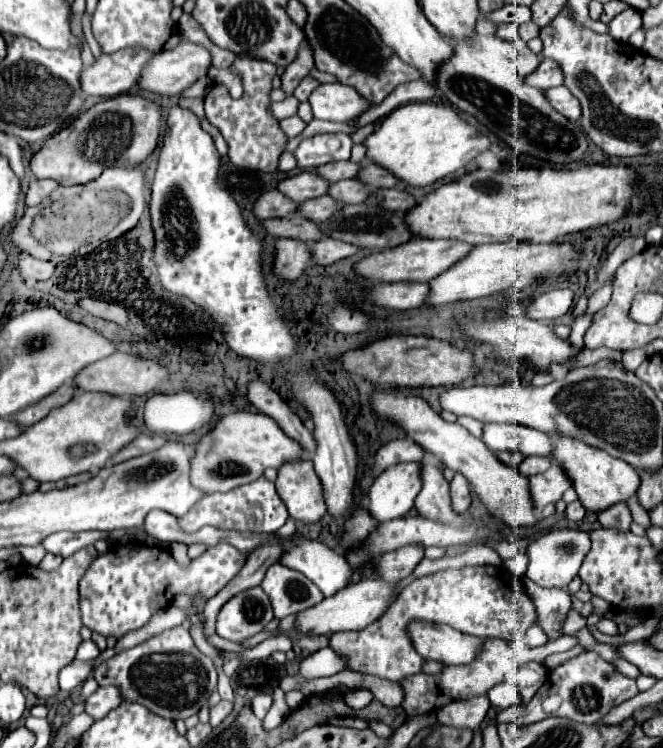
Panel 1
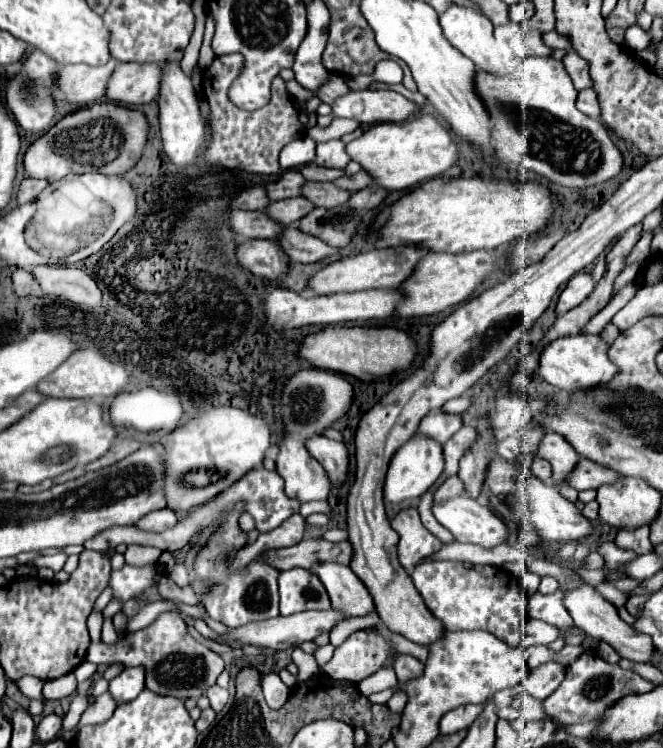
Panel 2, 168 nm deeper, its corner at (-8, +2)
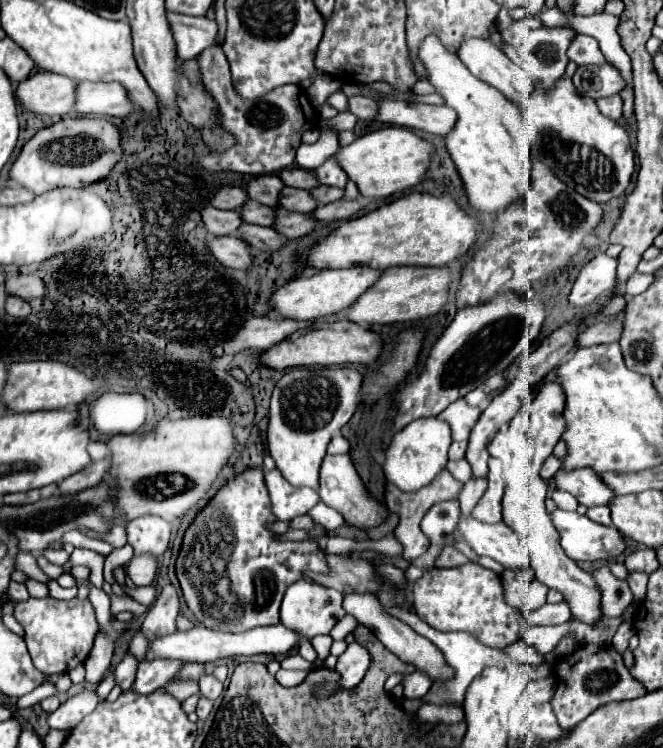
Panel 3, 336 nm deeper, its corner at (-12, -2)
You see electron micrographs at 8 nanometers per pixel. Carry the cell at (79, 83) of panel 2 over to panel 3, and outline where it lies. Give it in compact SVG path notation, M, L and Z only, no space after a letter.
M38 71L16 89L20 105L44 115L70 115L76 103L78 81L52 71Z

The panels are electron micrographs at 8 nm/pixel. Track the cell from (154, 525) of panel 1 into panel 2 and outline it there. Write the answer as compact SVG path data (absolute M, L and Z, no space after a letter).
M160 509L160 511L152 511L148 515L144 515L144 519L140 519L140 523L134 523L138 529L142 531L150 531L150 533L162 533L170 527L174 527L178 523L176 513L170 509Z

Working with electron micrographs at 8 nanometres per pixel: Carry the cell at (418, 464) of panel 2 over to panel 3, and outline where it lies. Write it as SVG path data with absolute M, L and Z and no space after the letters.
M416 419L416 423L410 423L408 427L404 427L404 431L398 431L392 447L388 447L388 455L382 465L386 481L408 493L430 485L448 463L450 443L452 437L448 431L448 423L440 423L440 419Z

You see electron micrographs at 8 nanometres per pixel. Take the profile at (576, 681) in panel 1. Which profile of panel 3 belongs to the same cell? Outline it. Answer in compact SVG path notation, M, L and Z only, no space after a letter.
M580 645L572 655L564 657L556 667L556 693L550 705L558 717L560 727L572 731L594 709L612 701L626 701L646 695L646 687L638 683L622 663L622 655L612 645Z

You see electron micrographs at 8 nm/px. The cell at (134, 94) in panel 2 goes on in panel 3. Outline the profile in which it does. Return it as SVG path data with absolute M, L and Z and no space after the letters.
M84 81L80 83L80 91L76 91L76 111L82 115L118 117L118 113L132 113L134 109L136 105L126 87L116 81Z

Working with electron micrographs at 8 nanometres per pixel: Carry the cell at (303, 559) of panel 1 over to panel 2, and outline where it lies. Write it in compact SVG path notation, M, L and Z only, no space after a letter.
M316 563L312 571L324 583L330 595L330 605L336 607L336 611L344 611L348 617L364 617L374 611L370 593L350 567L338 563Z

